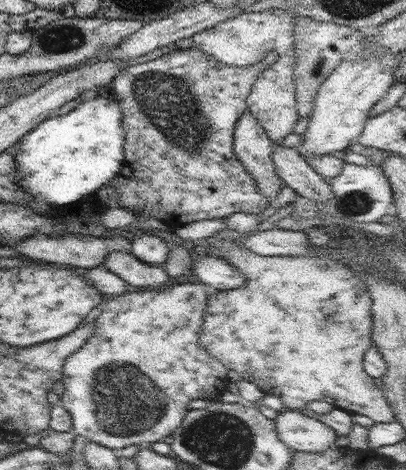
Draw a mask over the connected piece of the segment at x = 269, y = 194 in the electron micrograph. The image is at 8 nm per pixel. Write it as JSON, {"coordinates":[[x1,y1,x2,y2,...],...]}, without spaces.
{"coordinates":[[249,111,236,123,233,138,235,158,243,163,249,175,253,175,261,195,265,195,269,201,275,199,284,185,271,160,276,143,269,139]]}

